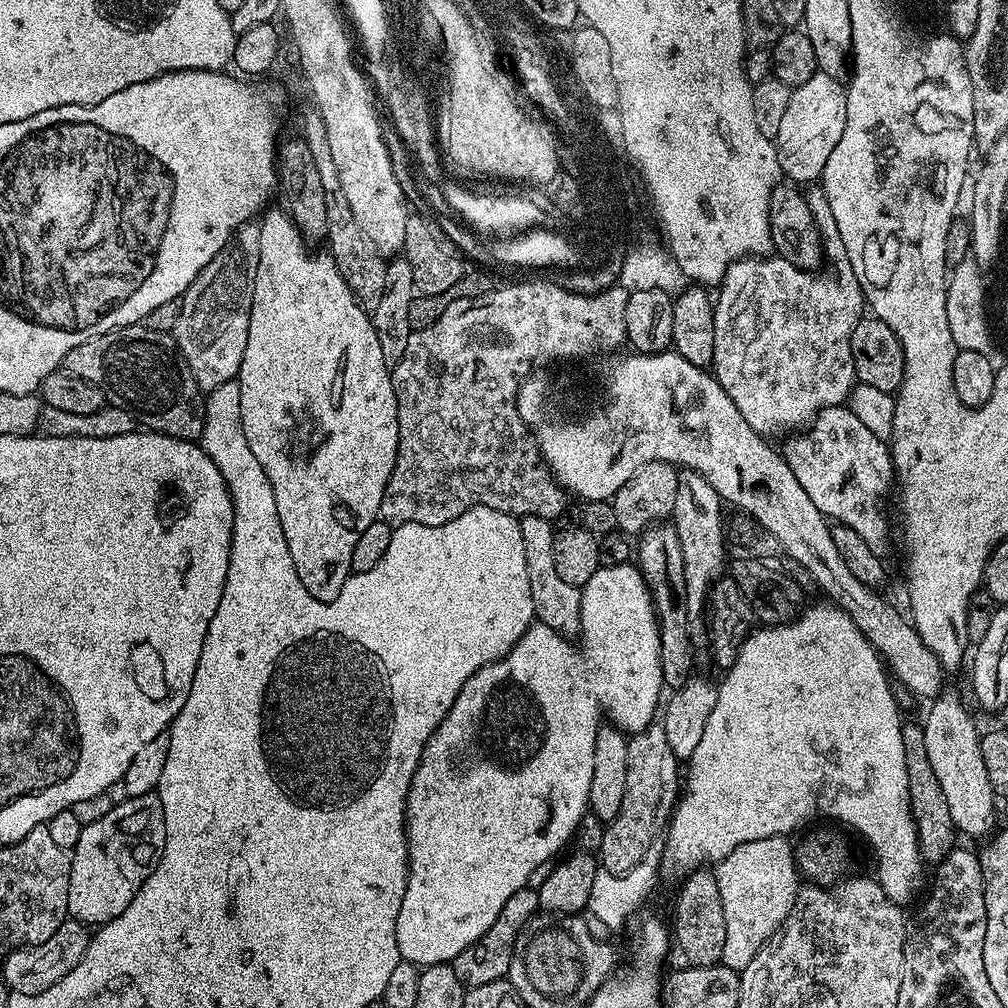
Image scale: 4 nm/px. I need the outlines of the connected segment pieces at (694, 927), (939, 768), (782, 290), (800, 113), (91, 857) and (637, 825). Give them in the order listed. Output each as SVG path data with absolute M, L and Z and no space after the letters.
M701 866L687 873L685 880L688 881L676 896L676 921L670 924L675 947L676 944L680 947L691 967L714 966L720 963L722 946L726 946L726 914L722 914L722 894L718 894L716 873L711 867Z
M950 692L933 699L931 704L932 709L929 710L928 717L923 717L922 720L926 734L926 755L930 758L930 767L934 769L942 791L946 793L950 818L957 833L987 837L997 827L995 824L998 797L992 791L990 777L986 774L986 766L982 762L981 729L976 729L967 708Z
M809 187L806 195L810 214L814 214L820 229L823 255L836 267L836 276L819 276L819 271L799 268L779 258L745 258L728 267L718 285L720 293L714 296L714 358L710 371L722 390L730 394L742 418L750 422L750 430L765 438L807 429L822 409L841 407L857 383L850 338L866 312L864 291L848 264L846 246L842 246L823 187Z
M819 70L814 78L809 78L807 82L802 82L802 86L792 90L786 115L778 125L778 134L774 141L778 166L789 181L808 186L823 177L830 153L834 146L838 146L842 130L846 130L847 97L848 89L841 81Z
M142 794L141 796L129 796L128 800L120 805L112 806L110 814L106 814L106 818L98 818L98 822L90 822L84 825L82 834L78 838L78 846L73 848L70 853L72 869L70 870L70 886L68 887L68 915L73 920L80 921L85 926L103 926L110 924L114 918L118 918L122 914L122 910L126 910L130 906L130 902L136 899L136 891L146 882L146 878L152 876L155 868L159 868L160 859L162 858L162 850L168 844L168 818L160 801L159 795Z
M653 722L648 728L643 728L642 731L635 733L628 741L628 749L626 750L626 794L622 798L622 810L618 810L618 814L614 819L607 821L604 829L602 846L598 853L599 867L603 871L619 876L634 870L634 866L638 866L638 862L642 862L644 855L661 839L681 792L681 765L677 761L674 750L670 750L670 742L666 742L666 730L663 723Z

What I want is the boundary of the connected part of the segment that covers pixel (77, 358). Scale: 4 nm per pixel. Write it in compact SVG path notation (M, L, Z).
M142 322L125 328L115 328L94 338L86 338L82 346L74 346L74 350L66 354L62 368L63 371L74 374L86 382L97 384L104 391L107 403L129 412L147 431L161 432L179 440L196 442L206 427L200 387L194 382L194 374L190 374L188 364L181 356L175 339L171 335L150 330Z

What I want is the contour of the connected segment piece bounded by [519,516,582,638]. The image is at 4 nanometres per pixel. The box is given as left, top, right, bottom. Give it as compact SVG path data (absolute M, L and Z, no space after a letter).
M537 516L519 517L522 538L526 546L526 574L530 578L530 598L534 598L535 619L541 624L550 626L565 638L576 638L580 635L580 589L570 586L558 574L554 567L554 531L553 521Z

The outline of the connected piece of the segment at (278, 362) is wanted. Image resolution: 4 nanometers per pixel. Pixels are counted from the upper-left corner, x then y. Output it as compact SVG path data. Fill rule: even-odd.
M275 206L263 213L264 220L260 226L260 253L258 254L258 274L254 278L254 302L250 310L250 330L246 342L246 354L242 354L240 367L240 429L246 434L246 442L254 453L256 461L262 465L264 476L270 478L272 502L278 510L280 532L286 534L288 556L294 558L294 570L302 582L302 586L314 598L327 602L338 598L344 589L344 583L352 572L354 545L362 530L370 526L370 522L378 519L380 503L386 490L386 482L394 470L396 451L398 450L398 402L394 398L392 374L386 358L382 358L382 346L378 346L378 334L372 325L372 317L364 307L356 301L355 294L346 278L338 270L334 258L327 251L311 252L307 248L306 237L297 228L295 221L287 211Z

